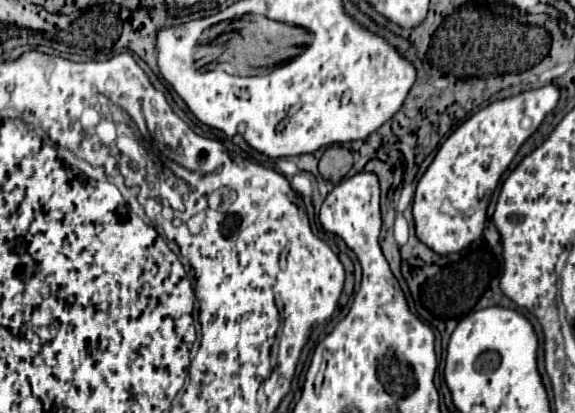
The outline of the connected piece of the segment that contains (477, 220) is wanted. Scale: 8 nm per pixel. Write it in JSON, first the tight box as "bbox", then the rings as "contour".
{"bbox":[413,85,559,255],"contour":[[[555,85],[499,99],[479,109],[445,139],[433,163],[419,179],[417,199],[413,199],[415,231],[427,247],[447,255],[465,249],[483,233],[487,205],[503,171],[513,161],[521,143],[525,143],[545,115],[555,109],[557,99],[559,91]]]}

